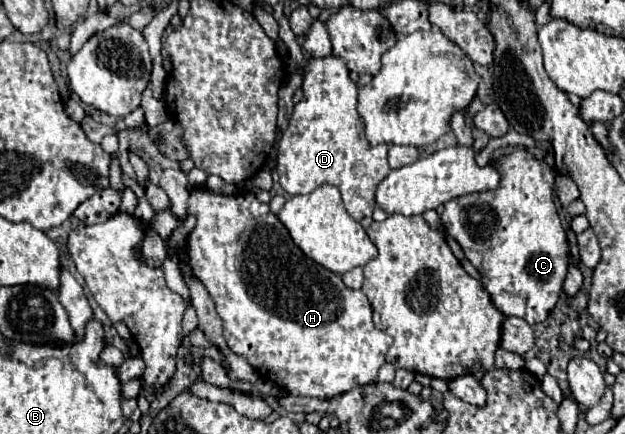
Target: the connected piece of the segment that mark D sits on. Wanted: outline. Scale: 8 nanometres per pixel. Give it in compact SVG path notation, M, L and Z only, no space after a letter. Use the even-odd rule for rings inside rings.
M310 58L306 72L304 72L304 98L294 106L294 112L290 116L288 128L282 132L278 140L278 176L280 176L280 186L288 194L308 194L314 188L322 184L332 184L340 190L344 206L348 214L354 220L362 220L364 216L372 216L376 202L374 202L374 192L376 186L388 176L390 166L386 160L388 146L370 146L366 136L364 136L364 122L356 110L356 96L358 96L358 86L350 80L346 64L336 58Z

